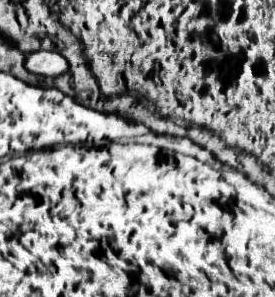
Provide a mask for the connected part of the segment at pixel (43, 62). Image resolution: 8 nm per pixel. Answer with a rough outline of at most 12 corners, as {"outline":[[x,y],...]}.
{"outline":[[32,52],[26,68],[40,76],[62,76],[70,70],[58,52]]}

